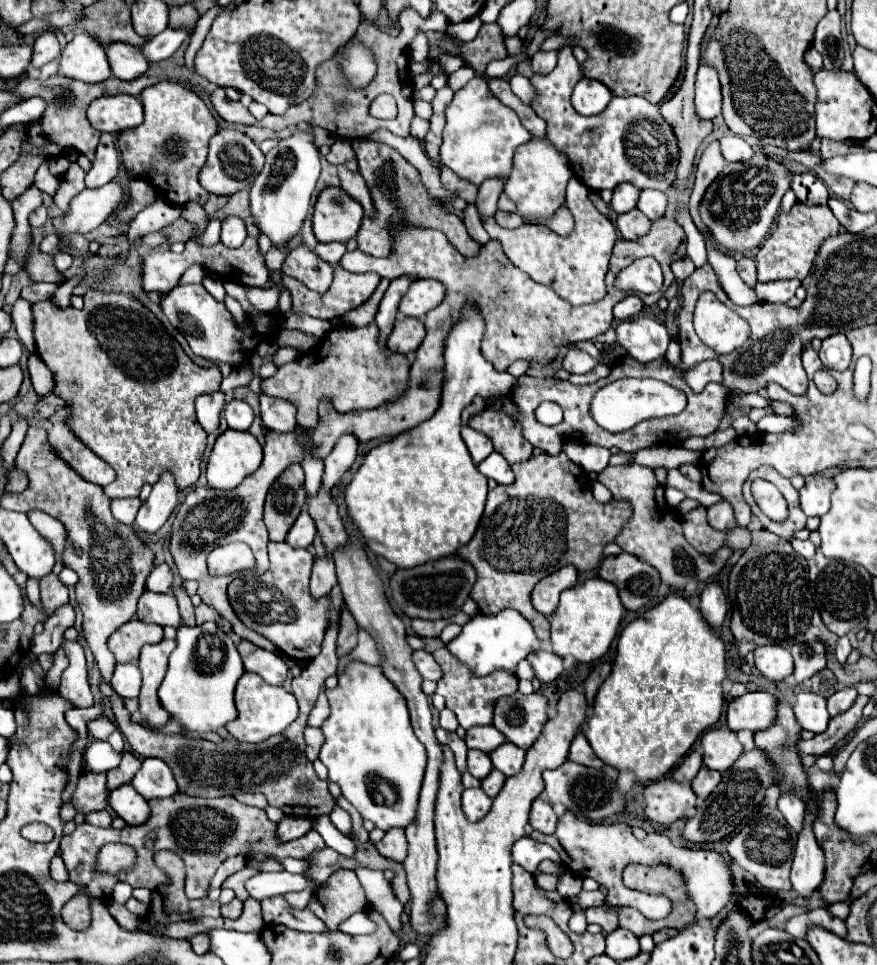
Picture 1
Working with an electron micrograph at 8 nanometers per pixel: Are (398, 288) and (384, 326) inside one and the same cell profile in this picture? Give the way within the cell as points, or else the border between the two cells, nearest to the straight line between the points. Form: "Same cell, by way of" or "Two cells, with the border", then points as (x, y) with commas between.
Same cell, by way of (389, 305)

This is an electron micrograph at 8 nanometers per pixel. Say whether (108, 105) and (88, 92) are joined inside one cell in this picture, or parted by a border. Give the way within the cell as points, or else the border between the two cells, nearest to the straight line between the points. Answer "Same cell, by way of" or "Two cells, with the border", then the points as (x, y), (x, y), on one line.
Two cells, with the border (102, 133), (93, 128), (91, 123), (88, 123), (87, 110), (89, 106), (101, 96), (115, 94), (139, 96)

